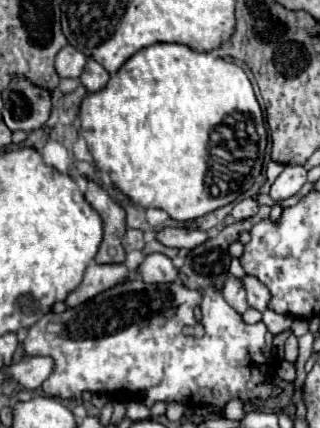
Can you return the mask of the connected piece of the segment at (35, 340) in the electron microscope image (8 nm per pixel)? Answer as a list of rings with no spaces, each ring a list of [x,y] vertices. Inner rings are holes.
[[[131,280],[101,292],[93,300],[69,308],[63,314],[49,312],[35,326],[29,328],[23,350],[27,356],[49,356],[55,366],[51,376],[43,382],[43,392],[61,400],[81,400],[83,392],[103,394],[143,394],[143,402],[151,408],[155,402],[185,402],[185,406],[215,404],[223,408],[231,398],[267,398],[277,392],[275,386],[265,382],[265,374],[271,370],[273,360],[265,358],[261,348],[265,346],[265,324],[249,326],[241,316],[223,300],[221,292],[207,288],[205,292],[189,290],[179,280],[173,284],[147,284],[143,280]],[[201,304],[201,324],[205,334],[201,338],[183,334],[185,326],[195,326],[193,310]]]

